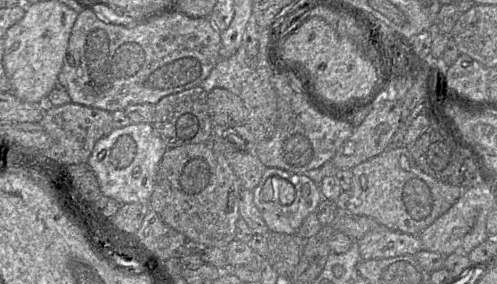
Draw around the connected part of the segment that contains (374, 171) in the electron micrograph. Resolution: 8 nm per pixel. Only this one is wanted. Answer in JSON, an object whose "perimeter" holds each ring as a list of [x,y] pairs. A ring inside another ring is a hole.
{"perimeter":[[[410,147],[387,148],[352,169],[346,212],[367,216],[379,226],[410,235],[420,235],[460,198],[463,188],[444,183],[416,165]]]}

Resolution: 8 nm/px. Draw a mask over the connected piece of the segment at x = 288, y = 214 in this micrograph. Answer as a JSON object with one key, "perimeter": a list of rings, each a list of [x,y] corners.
{"perimeter":[[[266,167],[258,185],[252,191],[254,203],[269,231],[285,234],[296,234],[304,218],[314,212],[323,199],[319,184],[306,174],[290,173],[274,167]]]}

